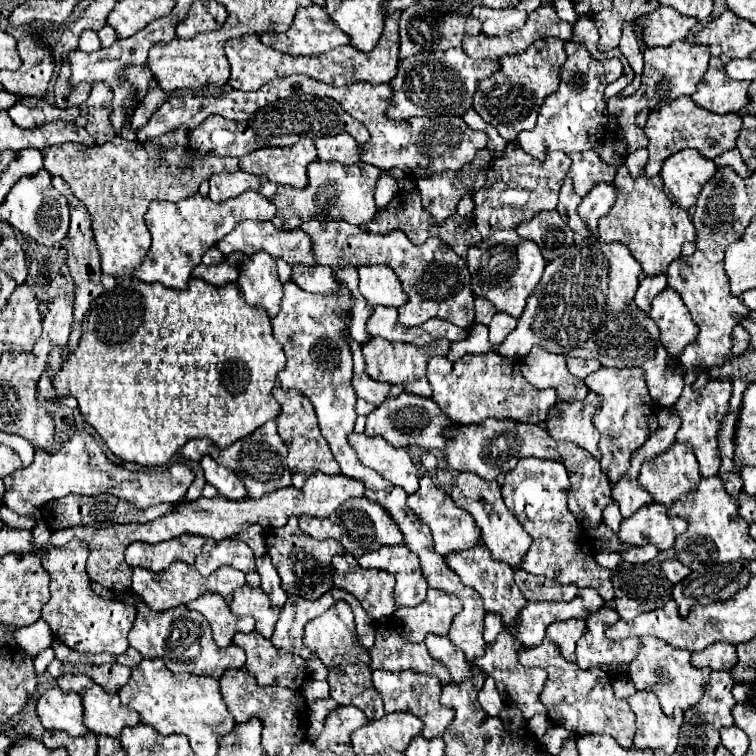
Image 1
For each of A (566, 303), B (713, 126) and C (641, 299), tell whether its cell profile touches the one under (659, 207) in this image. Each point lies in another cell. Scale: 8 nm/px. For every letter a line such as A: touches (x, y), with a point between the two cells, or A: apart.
A: touches (628, 250)
B: touches (649, 176)
C: touches (654, 274)

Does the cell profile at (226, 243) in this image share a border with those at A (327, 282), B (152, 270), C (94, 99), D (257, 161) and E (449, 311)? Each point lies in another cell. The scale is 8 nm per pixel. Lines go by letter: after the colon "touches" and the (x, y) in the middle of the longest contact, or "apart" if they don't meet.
A: touches (304, 265)
B: touches (240, 222)
C: apart
D: apart
E: touches (312, 244)

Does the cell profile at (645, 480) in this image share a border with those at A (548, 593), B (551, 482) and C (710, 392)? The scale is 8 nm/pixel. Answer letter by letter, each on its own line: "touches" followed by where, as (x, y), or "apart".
A: apart
B: apart
C: touches (693, 453)

